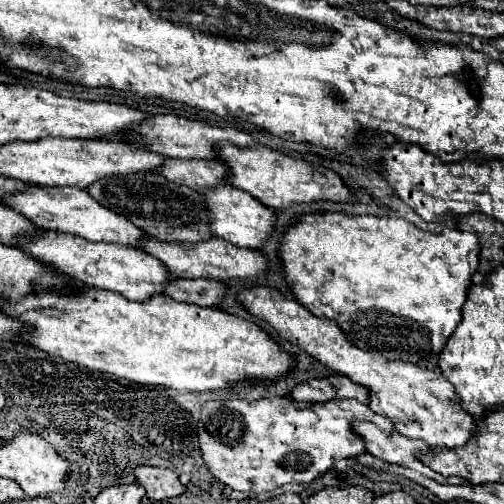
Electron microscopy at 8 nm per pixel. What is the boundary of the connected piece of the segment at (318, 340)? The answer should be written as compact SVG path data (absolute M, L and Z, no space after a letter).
M252 287L240 291L242 305L256 317L268 321L284 339L300 345L306 353L318 359L332 371L348 375L354 383L366 385L372 391L370 409L386 415L396 423L396 431L410 439L422 439L430 447L458 449L474 441L478 435L476 419L460 407L460 397L438 369L418 369L412 363L380 359L380 355L364 353L346 341L344 333L330 319L322 319L304 309L296 299L272 291L268 287Z

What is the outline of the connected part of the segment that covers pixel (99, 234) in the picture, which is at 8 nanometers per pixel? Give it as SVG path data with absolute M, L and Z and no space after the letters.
M32 187L20 195L8 195L8 199L4 199L2 203L12 205L12 209L20 211L42 229L72 233L88 241L116 243L122 247L140 247L140 243L146 239L146 233L140 231L140 227L136 227L124 215L108 211L106 207L98 205L88 195L88 191L80 191L76 187Z

